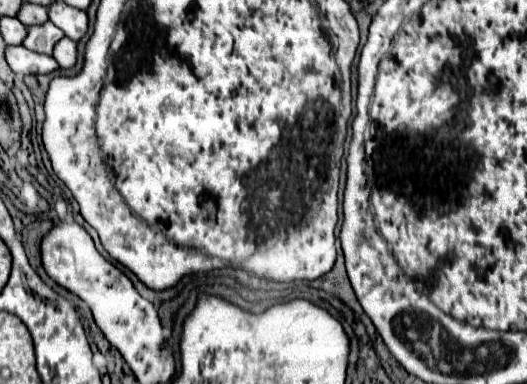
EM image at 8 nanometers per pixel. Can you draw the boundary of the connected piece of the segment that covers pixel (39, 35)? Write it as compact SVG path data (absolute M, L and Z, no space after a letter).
M46 22L46 24L40 24L40 26L30 26L28 28L28 36L24 40L24 46L34 50L34 52L52 56L54 44L60 38L64 38L64 32L60 28L56 28L52 22Z

